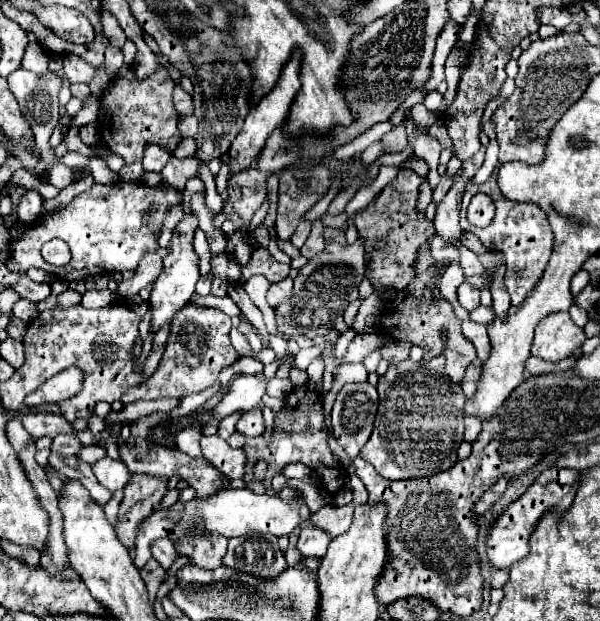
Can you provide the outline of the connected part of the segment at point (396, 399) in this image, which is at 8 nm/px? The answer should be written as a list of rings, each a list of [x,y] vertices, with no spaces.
[[[443,357],[419,363],[409,359],[403,363],[391,363],[389,371],[379,377],[379,411],[375,417],[375,429],[359,457],[375,465],[377,473],[385,479],[429,477],[455,465],[457,449],[463,441],[465,397],[461,387],[445,385],[449,381],[437,371],[443,369],[439,367],[439,359]]]

